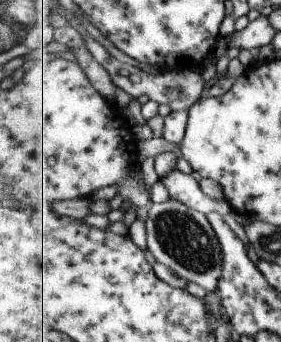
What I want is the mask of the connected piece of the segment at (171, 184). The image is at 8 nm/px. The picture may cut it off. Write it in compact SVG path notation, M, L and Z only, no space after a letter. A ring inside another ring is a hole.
M177 168L172 170L166 178L159 178L159 180L168 190L171 198L180 200L186 206L205 215L218 212L222 216L228 216L229 212L234 212L227 200L212 200L210 196L204 194L199 181L194 176L180 172Z

